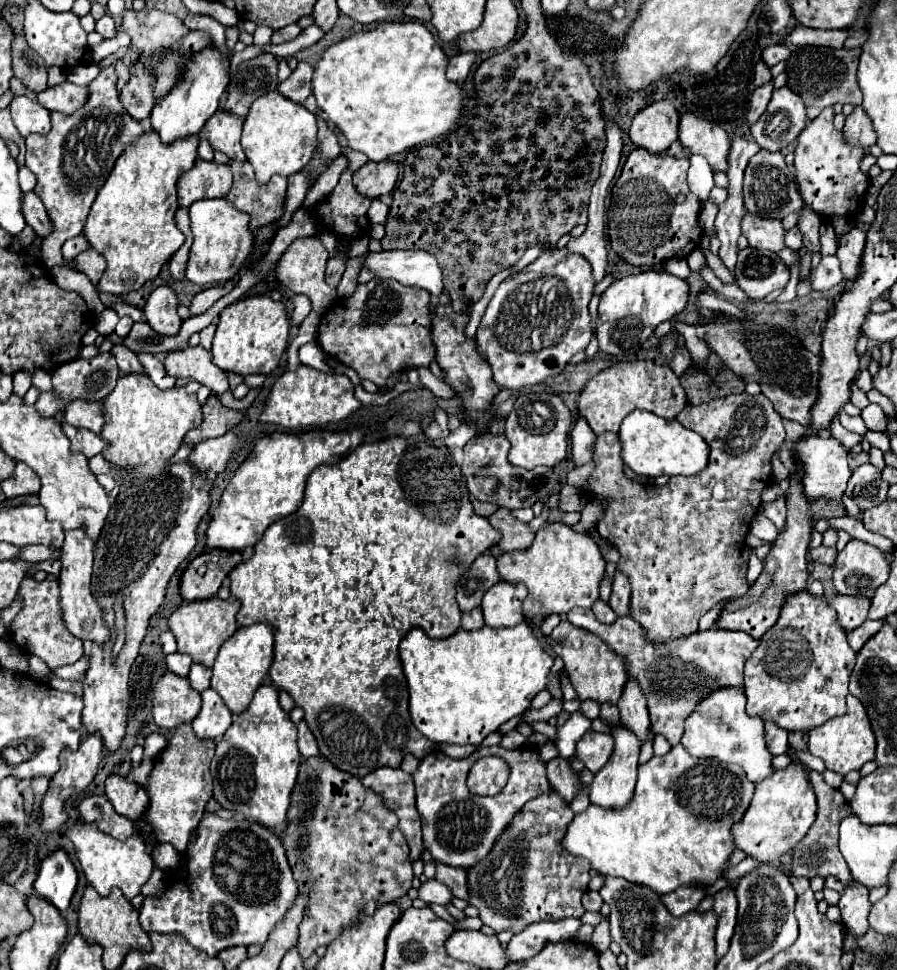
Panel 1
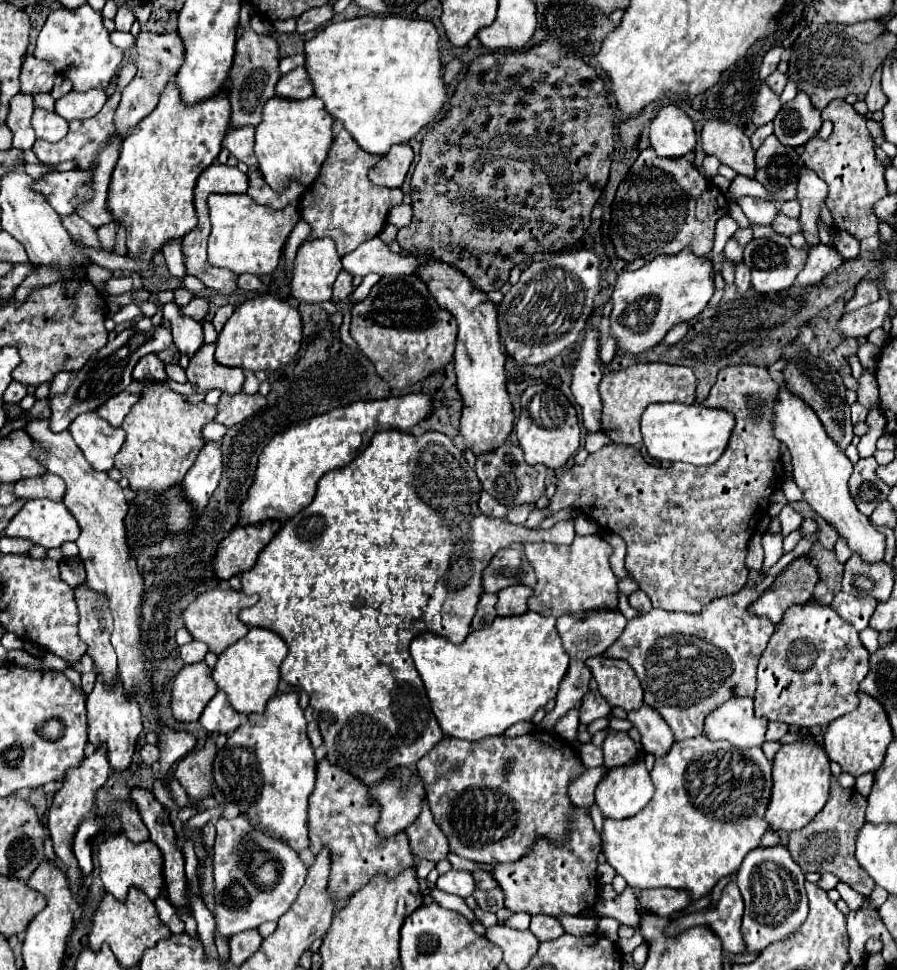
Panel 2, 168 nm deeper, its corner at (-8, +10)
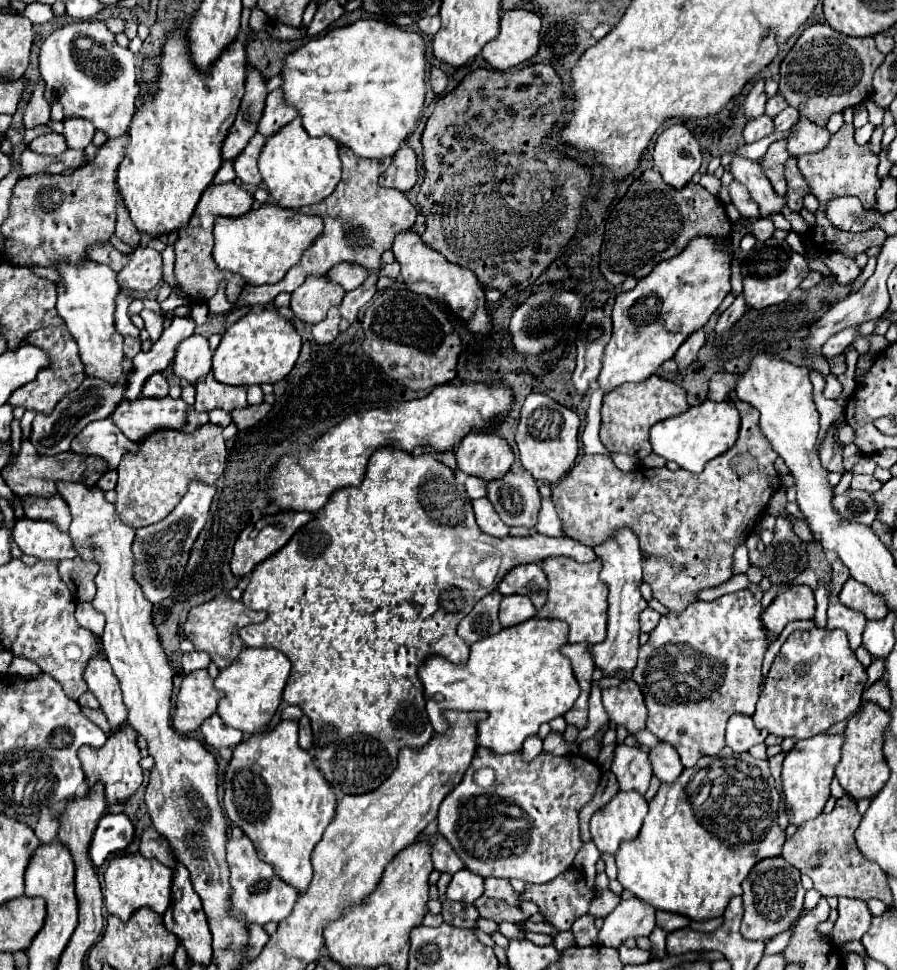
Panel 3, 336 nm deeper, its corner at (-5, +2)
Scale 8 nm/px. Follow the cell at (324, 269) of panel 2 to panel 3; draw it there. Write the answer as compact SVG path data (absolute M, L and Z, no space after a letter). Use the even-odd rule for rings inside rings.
M308 276L308 280L292 292L292 312L308 324L318 324L330 306L340 306L346 290L328 282L324 276Z

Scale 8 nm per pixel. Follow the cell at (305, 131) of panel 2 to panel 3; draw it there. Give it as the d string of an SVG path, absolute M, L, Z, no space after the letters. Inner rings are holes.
M296 116L288 126L266 140L266 146L258 160L260 174L268 186L270 196L278 206L298 210L306 204L316 204L334 192L340 182L342 164L338 158L338 144L330 136L312 138L304 132L300 116Z

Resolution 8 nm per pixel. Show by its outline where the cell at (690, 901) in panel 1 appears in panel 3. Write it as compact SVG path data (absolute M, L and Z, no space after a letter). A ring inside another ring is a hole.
M638 898L622 900L606 918L598 932L598 942L618 948L626 938L650 936L656 926L656 910Z

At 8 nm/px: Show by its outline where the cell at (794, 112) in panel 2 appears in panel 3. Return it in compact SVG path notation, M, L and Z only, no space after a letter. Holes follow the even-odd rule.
M800 116L798 124L792 128L792 136L788 138L788 152L792 156L802 156L802 154L814 154L826 148L830 140L830 132L826 128L820 128Z

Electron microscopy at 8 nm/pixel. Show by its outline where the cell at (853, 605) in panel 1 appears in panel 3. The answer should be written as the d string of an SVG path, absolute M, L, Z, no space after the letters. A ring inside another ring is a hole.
M834 602L830 604L828 608L828 630L834 630L834 628L840 628L848 634L848 642L850 642L850 648L856 650L862 640L862 632L864 632L864 626L866 626L866 616L862 612L856 612L840 602Z

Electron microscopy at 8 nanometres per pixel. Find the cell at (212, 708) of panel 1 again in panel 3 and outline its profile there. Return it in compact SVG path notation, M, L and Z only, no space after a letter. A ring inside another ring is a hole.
M212 714L208 720L204 720L204 724L200 726L204 740L208 746L212 748L234 748L236 744L242 742L242 732L236 728L226 726L218 714Z

